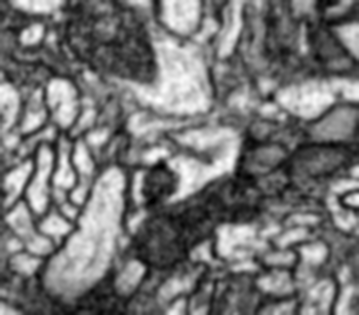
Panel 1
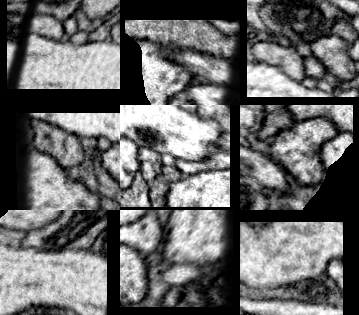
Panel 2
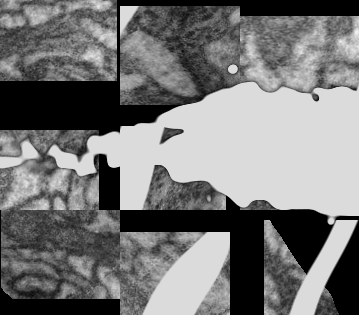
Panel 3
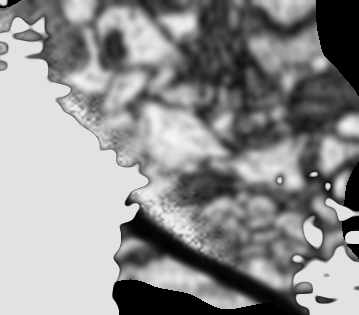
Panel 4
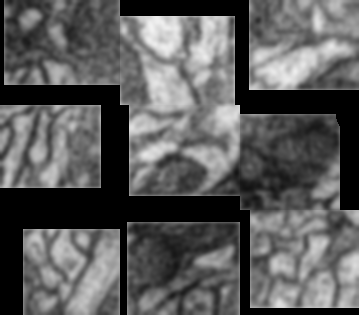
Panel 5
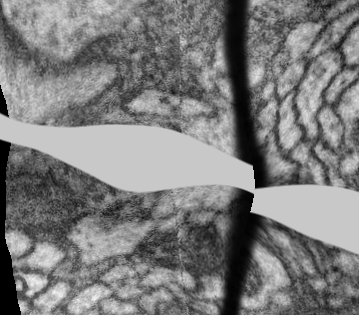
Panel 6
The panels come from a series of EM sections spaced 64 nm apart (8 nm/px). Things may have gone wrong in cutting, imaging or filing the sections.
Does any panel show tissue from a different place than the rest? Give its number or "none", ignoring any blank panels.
2

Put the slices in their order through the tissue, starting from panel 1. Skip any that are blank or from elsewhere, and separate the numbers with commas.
1, 5, 3, 6, 4

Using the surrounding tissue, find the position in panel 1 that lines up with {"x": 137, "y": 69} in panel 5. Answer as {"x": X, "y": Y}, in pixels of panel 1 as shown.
{"x": 148, "y": 46}

